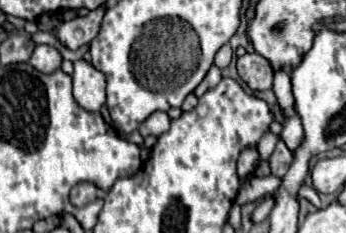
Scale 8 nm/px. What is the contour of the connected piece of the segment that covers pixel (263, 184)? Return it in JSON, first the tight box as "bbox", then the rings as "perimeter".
{"bbox":[237,177,281,205],"perimeter":[[[247,177],[241,181],[241,187],[239,187],[239,193],[237,193],[237,203],[239,205],[245,205],[245,203],[253,203],[257,199],[261,199],[267,194],[272,195],[275,189],[279,186],[281,179],[275,179],[275,177]]]}

